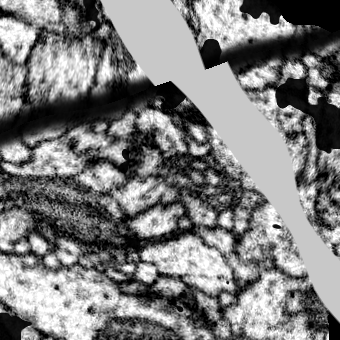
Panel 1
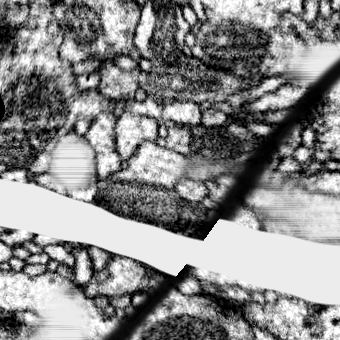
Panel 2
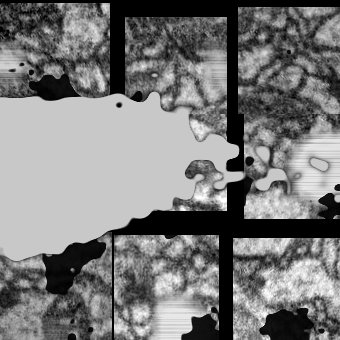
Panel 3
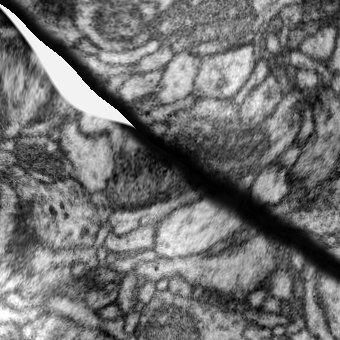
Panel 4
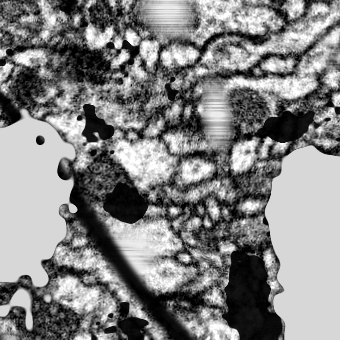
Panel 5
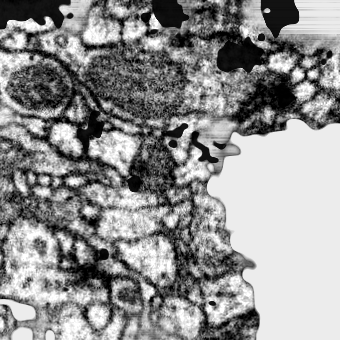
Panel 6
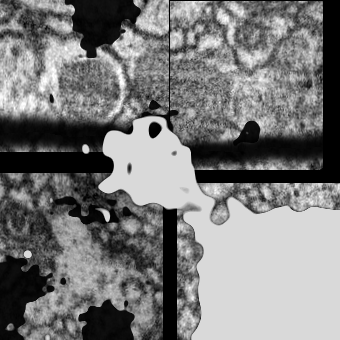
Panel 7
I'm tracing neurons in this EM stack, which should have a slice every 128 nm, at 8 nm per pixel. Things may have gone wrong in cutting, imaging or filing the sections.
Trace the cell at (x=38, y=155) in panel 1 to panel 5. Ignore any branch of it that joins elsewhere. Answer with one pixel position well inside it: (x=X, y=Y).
(x=146, y=162)

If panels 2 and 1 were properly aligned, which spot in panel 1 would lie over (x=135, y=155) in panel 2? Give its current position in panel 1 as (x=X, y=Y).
(x=56, y=153)

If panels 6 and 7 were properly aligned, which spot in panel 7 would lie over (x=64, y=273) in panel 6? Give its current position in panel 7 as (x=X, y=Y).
(x=107, y=247)

